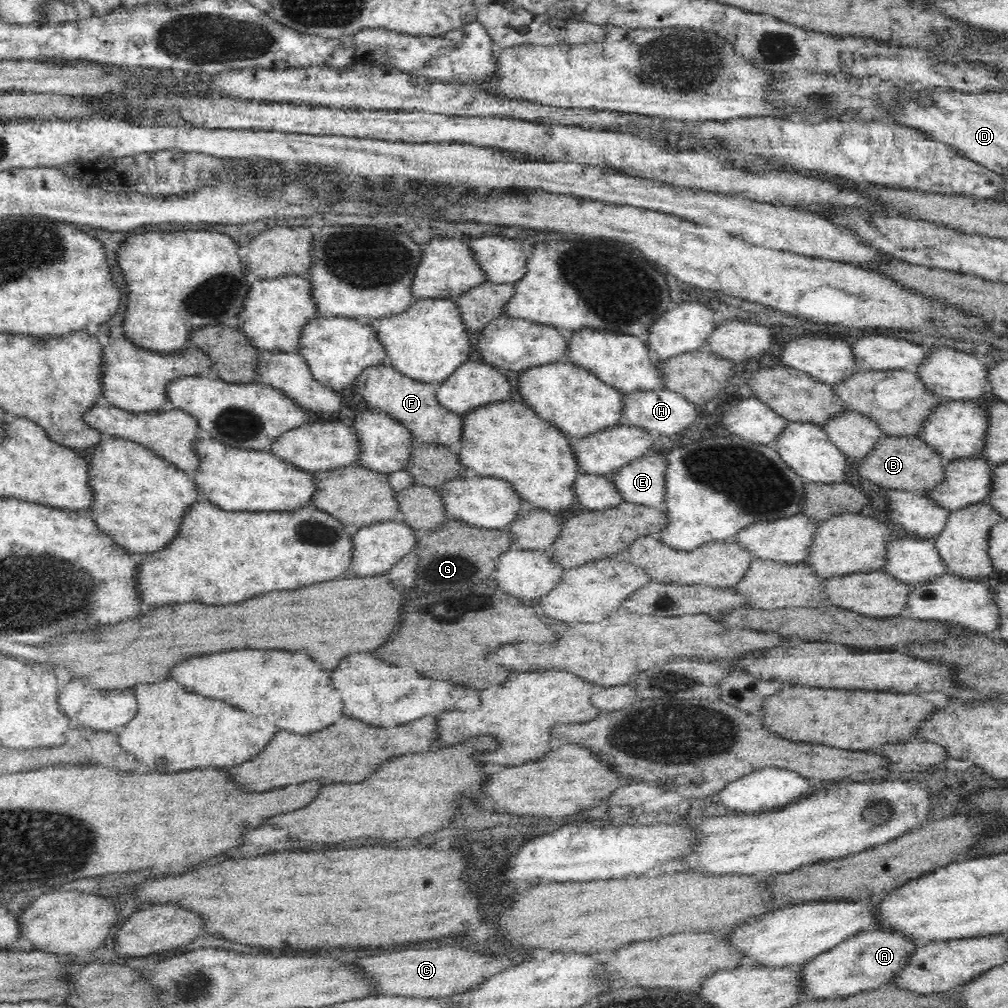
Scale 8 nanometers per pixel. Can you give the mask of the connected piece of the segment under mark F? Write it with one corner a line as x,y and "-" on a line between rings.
382,362
364,368
354,378
352,385
358,394
364,396
370,408
388,413
395,421
402,424
402,427
410,431
411,438
414,438
413,444
436,442
449,447
454,442
461,442
463,417
446,410
436,401
434,394
437,386
435,384
408,379
390,364

